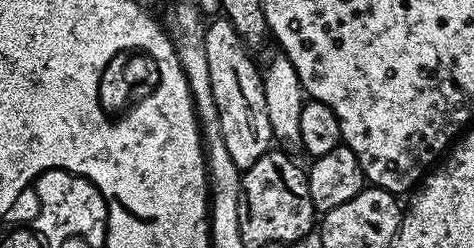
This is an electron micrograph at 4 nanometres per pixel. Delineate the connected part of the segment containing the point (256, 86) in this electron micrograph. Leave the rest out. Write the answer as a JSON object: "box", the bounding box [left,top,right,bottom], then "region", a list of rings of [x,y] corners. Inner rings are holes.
{"box":[204,16,275,172],"region":[[[217,16],[210,26],[208,23],[204,27],[204,32],[207,68],[211,68],[211,93],[215,95],[215,108],[219,108],[223,140],[227,143],[227,152],[231,155],[231,160],[235,160],[237,167],[244,172],[251,168],[251,164],[255,164],[255,160],[259,160],[259,156],[266,154],[275,142],[271,132],[271,120],[265,107],[265,89],[261,87],[261,70],[249,59],[250,51],[225,17]]]}

